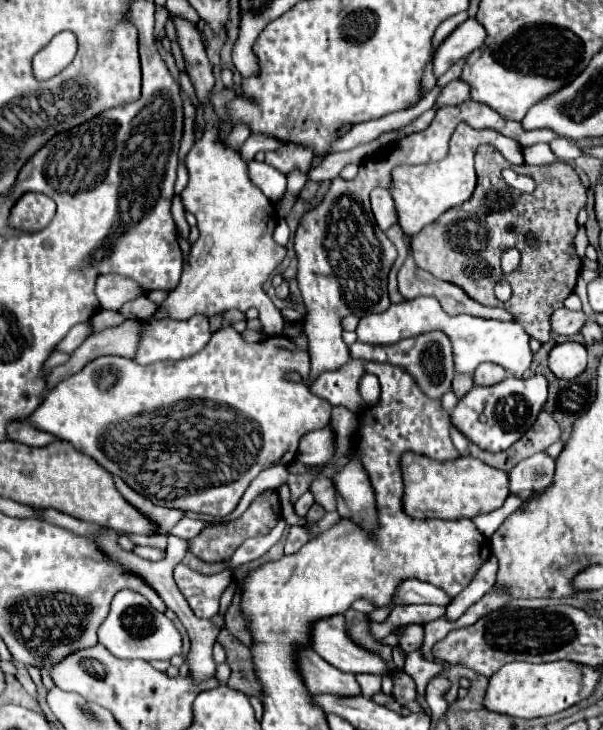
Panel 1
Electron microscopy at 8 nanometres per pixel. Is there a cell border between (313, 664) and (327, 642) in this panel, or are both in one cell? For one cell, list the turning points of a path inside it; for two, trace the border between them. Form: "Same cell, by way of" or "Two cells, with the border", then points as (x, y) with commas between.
Two cells, with the border (311, 647), (329, 665), (345, 671), (345, 673), (354, 673), (356, 676)

